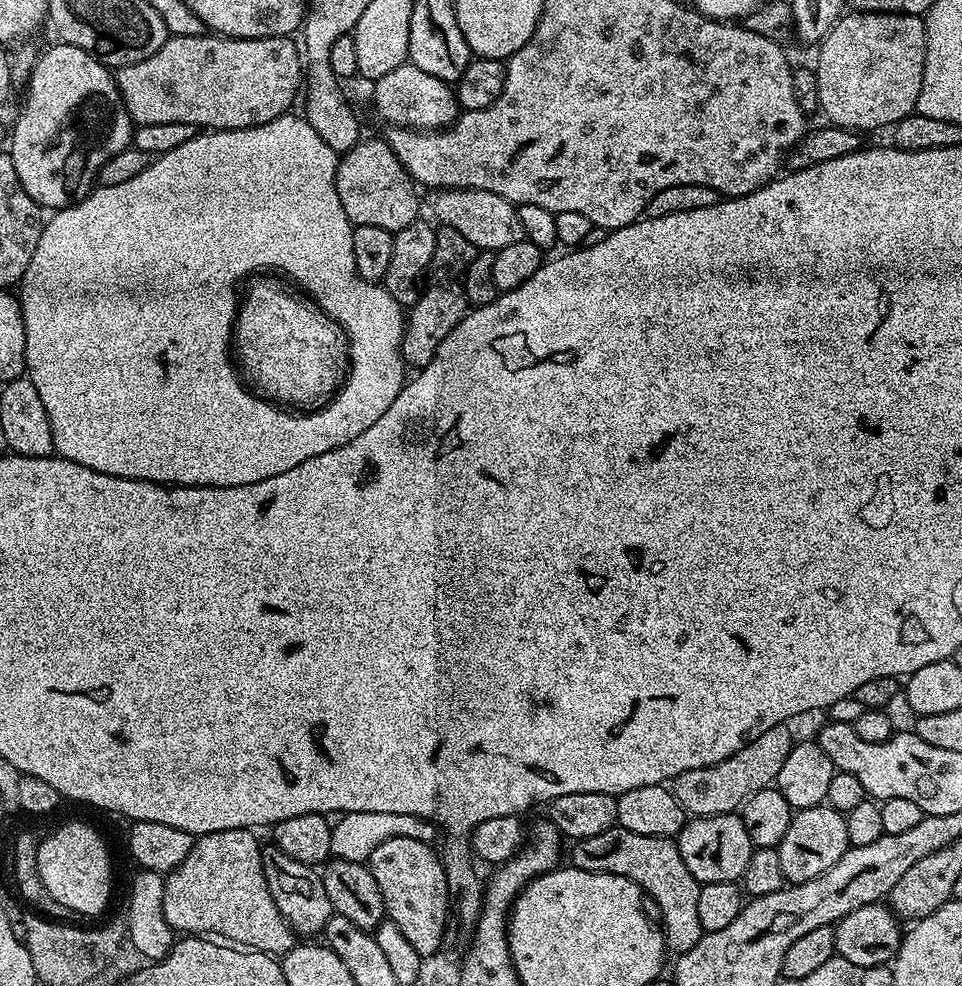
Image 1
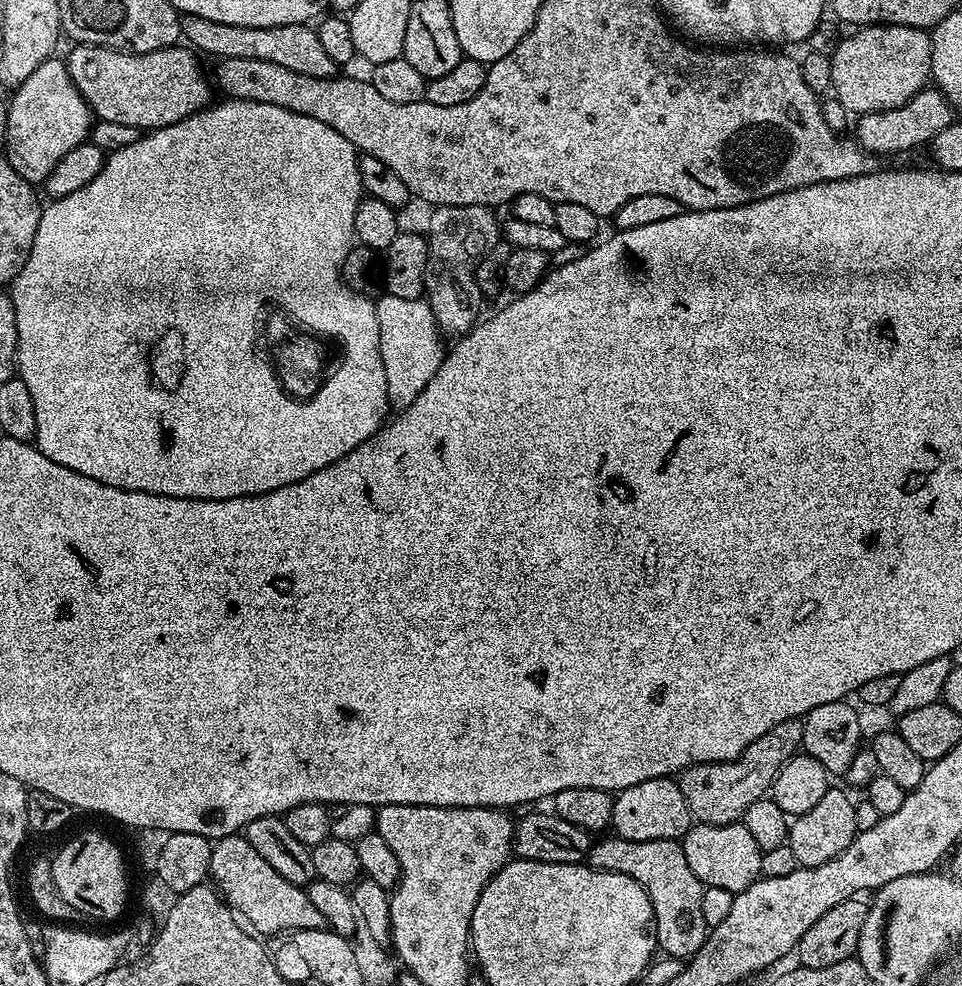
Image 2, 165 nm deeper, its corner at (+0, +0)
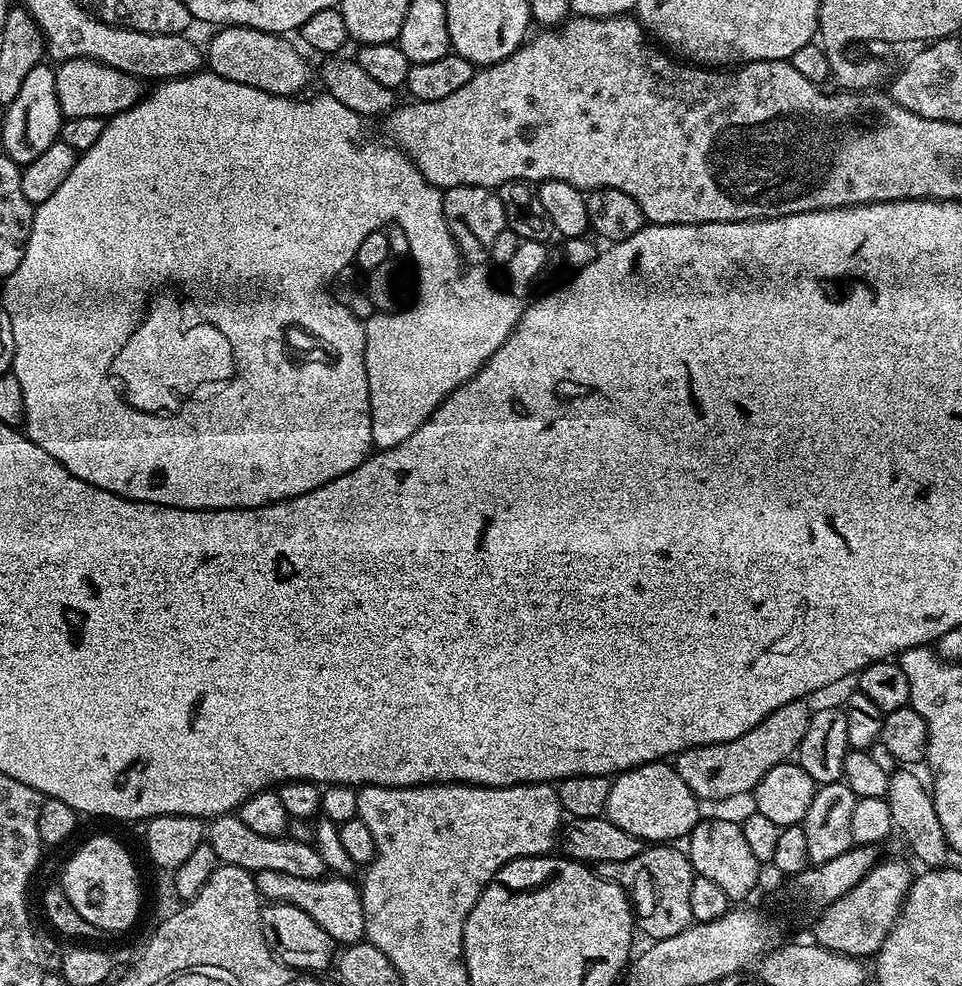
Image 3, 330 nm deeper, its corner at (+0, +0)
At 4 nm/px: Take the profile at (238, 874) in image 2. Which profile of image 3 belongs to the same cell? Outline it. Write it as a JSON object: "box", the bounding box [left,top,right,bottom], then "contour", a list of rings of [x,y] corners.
{"box":[255,870,366,945],"contour":[[[262,870],[255,873],[257,890],[265,901],[273,904],[298,906],[310,914],[337,945],[358,944],[365,939],[366,918],[360,897],[360,888],[352,885],[351,879],[335,874],[323,878],[294,878],[294,874],[278,874],[278,870]]]}

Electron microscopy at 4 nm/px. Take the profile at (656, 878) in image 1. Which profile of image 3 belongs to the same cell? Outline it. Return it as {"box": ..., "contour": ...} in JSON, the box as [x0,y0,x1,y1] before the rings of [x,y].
{"box":[594,846,693,941],"contour":[[[648,846],[642,854],[630,858],[630,862],[602,862],[595,865],[594,870],[604,880],[609,880],[620,885],[628,894],[632,902],[635,919],[644,927],[649,941],[661,940],[662,938],[674,938],[674,934],[682,934],[693,924],[690,914],[690,888],[692,886],[693,870],[688,860],[687,851],[676,849],[676,846]]]}

